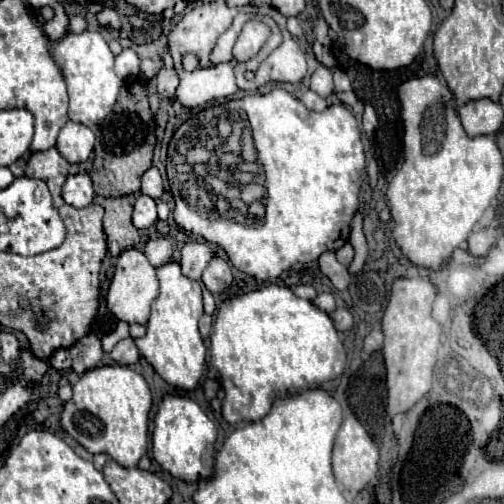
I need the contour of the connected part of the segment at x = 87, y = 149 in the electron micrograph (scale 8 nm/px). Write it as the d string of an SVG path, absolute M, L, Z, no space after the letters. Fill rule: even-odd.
M69 121L57 137L57 149L69 163L85 163L93 151L95 135L91 127Z

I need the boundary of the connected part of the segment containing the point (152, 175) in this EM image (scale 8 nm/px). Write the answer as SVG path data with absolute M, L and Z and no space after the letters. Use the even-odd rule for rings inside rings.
M151 167L149 171L145 171L143 179L141 179L141 193L143 195L149 195L153 199L161 197L163 193L163 181L161 181L161 175L155 167Z

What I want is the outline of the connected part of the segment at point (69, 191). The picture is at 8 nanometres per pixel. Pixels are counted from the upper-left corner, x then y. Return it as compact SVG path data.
M79 173L79 175L67 177L67 181L63 185L63 199L69 205L87 207L87 205L91 205L93 197L95 197L93 185L91 185L91 177L87 173Z

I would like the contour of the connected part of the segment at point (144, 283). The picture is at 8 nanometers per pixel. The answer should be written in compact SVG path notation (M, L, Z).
M127 249L119 255L119 261L115 265L115 275L109 283L109 291L107 291L107 307L109 311L125 321L125 323L139 323L145 325L149 319L149 309L153 299L159 293L159 283L157 283L157 275L155 275L155 267L147 261L147 257L143 255L143 251L139 249Z

